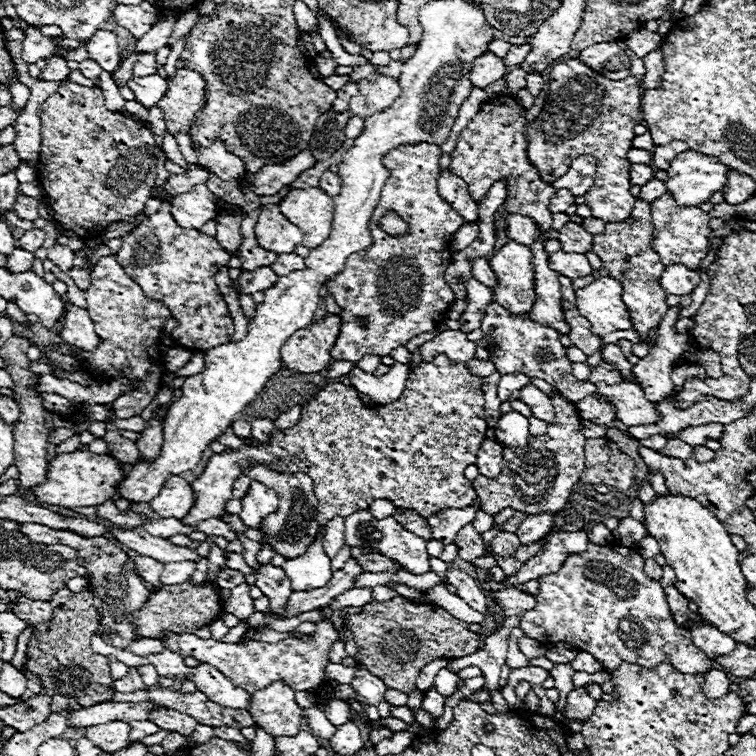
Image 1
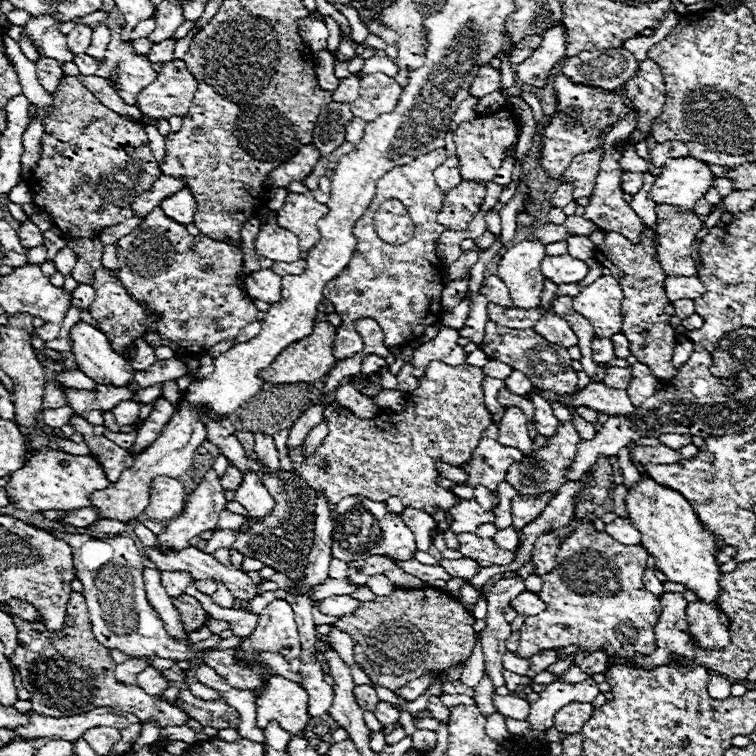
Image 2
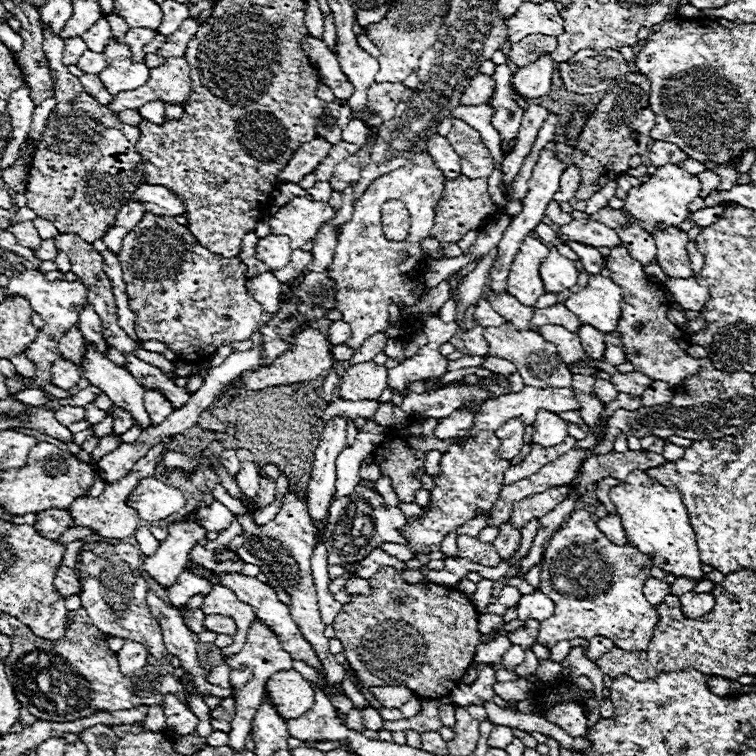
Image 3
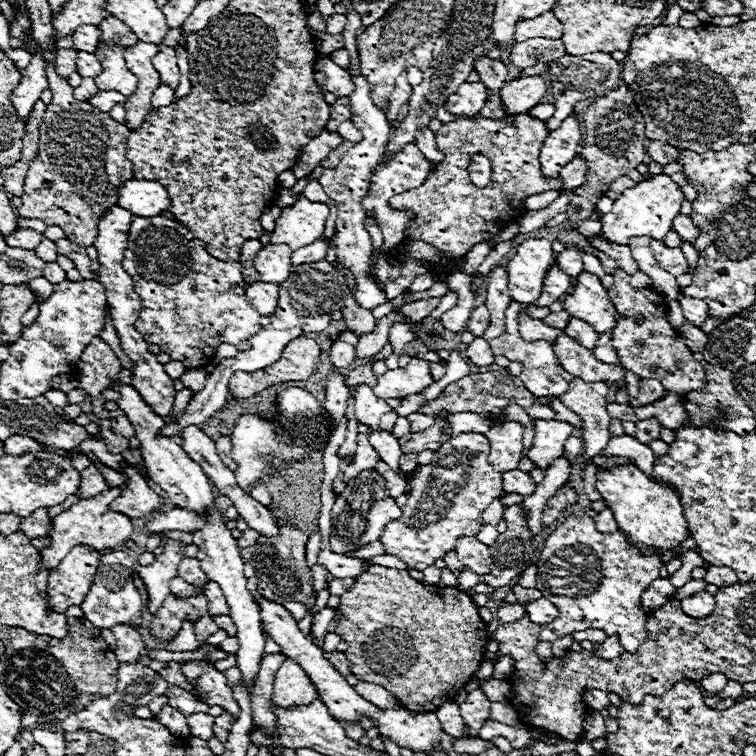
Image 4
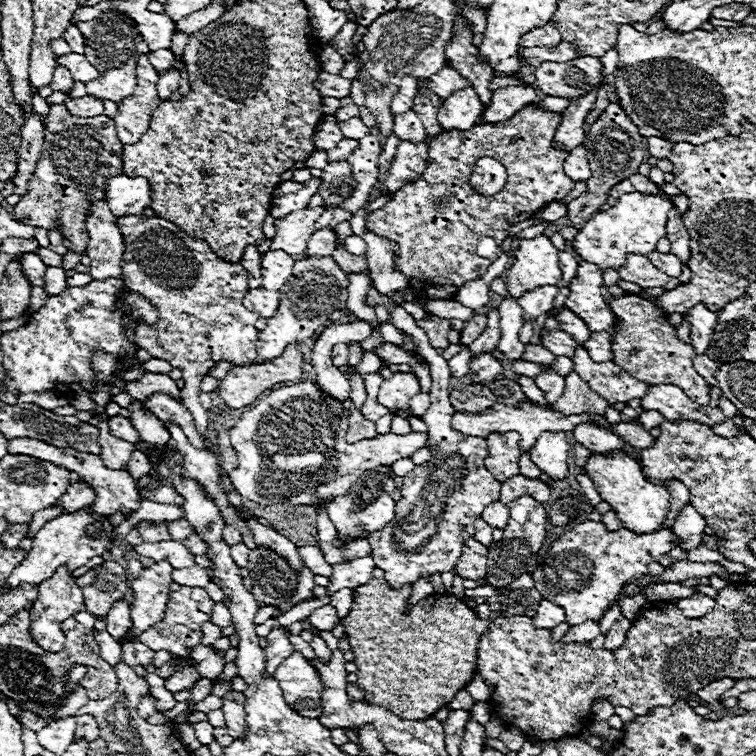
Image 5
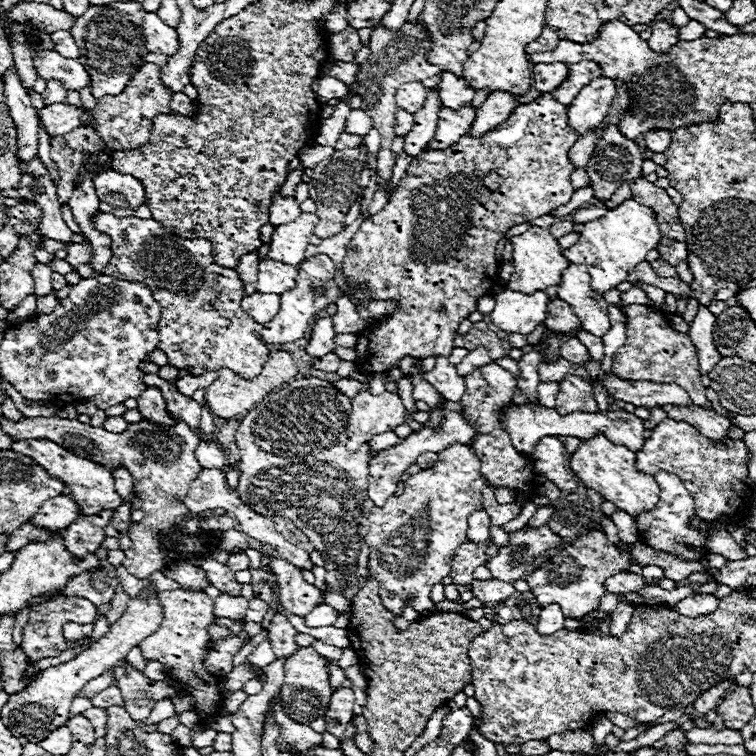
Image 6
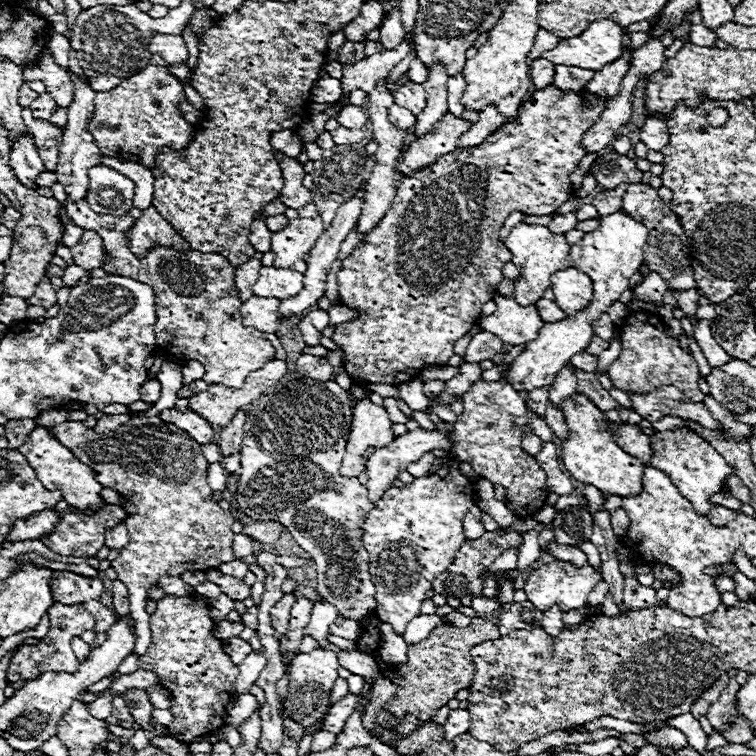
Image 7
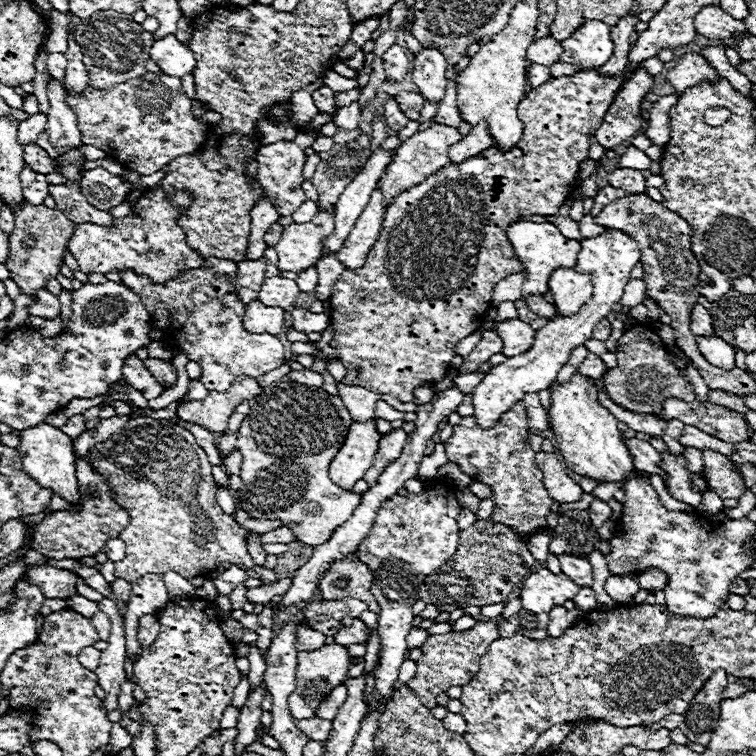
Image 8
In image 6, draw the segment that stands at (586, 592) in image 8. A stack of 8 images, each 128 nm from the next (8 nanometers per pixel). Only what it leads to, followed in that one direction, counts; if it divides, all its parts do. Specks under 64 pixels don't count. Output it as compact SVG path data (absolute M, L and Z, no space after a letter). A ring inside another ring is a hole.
M620 572L616 576L610 576L606 580L606 590L608 592L632 592L632 590L640 590L642 586L654 584L658 586L662 578L644 578L642 574L634 574L634 572Z

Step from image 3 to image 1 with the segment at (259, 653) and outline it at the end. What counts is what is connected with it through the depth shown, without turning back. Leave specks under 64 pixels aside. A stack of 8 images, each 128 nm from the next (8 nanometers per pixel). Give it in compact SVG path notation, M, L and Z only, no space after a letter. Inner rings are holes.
M272 562L258 564L256 586L262 590L264 596L268 596L270 612L282 612L282 608L286 606L288 596L292 594L290 578L286 578L282 568L272 566ZM334 662L326 664L326 676L330 682L336 682L336 684L350 684L354 680L354 672L356 672L356 666L342 666Z

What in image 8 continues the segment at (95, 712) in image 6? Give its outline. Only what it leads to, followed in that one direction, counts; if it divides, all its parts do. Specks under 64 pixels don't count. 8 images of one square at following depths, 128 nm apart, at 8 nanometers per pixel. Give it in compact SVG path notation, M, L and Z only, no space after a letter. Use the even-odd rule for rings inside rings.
M104 598L100 602L102 612L110 618L112 630L108 638L108 648L102 652L100 666L94 670L98 676L98 684L106 692L106 698L102 700L102 708L106 712L118 710L118 692L122 682L126 680L124 674L124 660L126 660L126 638L124 638L124 622L118 614L118 606L114 600Z

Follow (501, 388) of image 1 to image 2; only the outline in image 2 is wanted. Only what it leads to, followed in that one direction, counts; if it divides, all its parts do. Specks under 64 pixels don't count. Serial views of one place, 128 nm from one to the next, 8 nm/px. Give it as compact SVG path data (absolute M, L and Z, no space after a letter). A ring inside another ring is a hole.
M514 370L514 372L504 380L504 384L506 384L508 392L518 394L518 396L526 396L530 390L534 390L532 382L530 382L522 372L518 372L518 370Z

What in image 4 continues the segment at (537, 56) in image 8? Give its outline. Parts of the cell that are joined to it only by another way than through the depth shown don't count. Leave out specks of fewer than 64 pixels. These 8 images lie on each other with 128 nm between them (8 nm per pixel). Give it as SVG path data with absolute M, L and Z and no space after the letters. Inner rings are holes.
M552 12L540 14L538 18L530 18L526 22L518 22L514 40L524 42L526 38L550 38L550 40L562 38L562 24Z

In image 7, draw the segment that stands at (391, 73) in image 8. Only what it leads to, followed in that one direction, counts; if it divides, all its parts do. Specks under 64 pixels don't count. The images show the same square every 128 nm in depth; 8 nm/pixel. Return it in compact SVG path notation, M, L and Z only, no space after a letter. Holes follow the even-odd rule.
M396 6L390 14L386 14L386 18L382 20L380 26L380 42L386 50L396 48L400 42L404 40L404 26L402 26L402 18L400 18L400 8Z

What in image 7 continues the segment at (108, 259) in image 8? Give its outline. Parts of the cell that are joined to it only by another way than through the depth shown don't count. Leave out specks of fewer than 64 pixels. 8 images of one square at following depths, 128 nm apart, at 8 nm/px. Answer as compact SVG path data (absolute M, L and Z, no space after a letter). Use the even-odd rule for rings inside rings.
M154 206L144 210L142 218L138 218L138 222L132 226L128 238L130 248L136 256L146 256L156 242L164 246L174 246L178 250L190 248L190 244L186 244L186 240L182 240L176 230L158 214L158 210L154 210ZM86 230L78 244L72 246L72 260L84 270L102 266L104 262L104 242L94 230Z

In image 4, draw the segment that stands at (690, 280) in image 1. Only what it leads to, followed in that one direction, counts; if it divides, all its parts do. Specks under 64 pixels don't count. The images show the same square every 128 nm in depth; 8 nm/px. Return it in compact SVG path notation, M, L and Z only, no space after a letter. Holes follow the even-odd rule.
M678 294L678 302L682 306L684 318L696 326L702 326L702 322L708 318L708 304L700 298L690 298L690 296L682 296Z

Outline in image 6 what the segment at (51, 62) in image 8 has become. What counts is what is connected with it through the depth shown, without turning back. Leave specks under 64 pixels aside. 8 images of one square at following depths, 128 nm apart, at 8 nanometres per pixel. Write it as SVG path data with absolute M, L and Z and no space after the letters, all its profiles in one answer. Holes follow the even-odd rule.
M58 30L58 32L50 34L50 38L56 44L56 52L62 54L64 58L78 58L80 56L80 48L76 46L76 40L68 30Z

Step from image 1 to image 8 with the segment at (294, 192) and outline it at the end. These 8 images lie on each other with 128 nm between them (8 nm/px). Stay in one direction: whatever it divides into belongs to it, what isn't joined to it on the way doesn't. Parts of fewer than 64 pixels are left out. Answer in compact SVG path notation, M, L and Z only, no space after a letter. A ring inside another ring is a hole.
M322 212L310 224L290 224L284 228L276 246L280 272L302 272L320 260L322 238L334 230L334 214Z

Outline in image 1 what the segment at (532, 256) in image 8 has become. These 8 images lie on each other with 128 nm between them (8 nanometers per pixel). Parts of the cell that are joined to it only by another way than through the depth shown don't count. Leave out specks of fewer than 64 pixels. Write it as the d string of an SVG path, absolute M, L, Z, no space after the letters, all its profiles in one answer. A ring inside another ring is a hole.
M508 242L504 244L500 250L496 250L496 254L490 258L490 266L498 278L498 286L494 286L494 302L506 306L506 310L514 312L514 314L522 314L522 312L530 312L534 306L534 272L530 266L530 258L532 252L528 246L518 244L518 242Z

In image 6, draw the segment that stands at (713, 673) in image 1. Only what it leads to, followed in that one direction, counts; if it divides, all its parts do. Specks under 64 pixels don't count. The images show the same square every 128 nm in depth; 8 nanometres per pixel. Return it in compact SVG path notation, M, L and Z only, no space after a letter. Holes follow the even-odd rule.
M726 680L726 682L720 682L718 686L712 686L710 690L702 692L696 702L694 702L694 710L696 714L706 714L708 710L712 710L716 706L716 700L726 692L726 688L732 686L732 680Z

